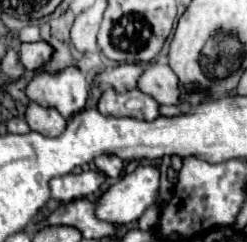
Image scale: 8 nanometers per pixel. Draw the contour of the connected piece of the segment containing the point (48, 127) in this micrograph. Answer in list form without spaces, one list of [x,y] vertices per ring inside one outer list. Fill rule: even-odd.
[[[33,101],[25,111],[25,119],[31,131],[37,131],[45,137],[57,137],[59,133],[65,131],[65,125],[67,125],[67,119],[63,119],[55,109],[41,107],[39,103],[33,103]]]

